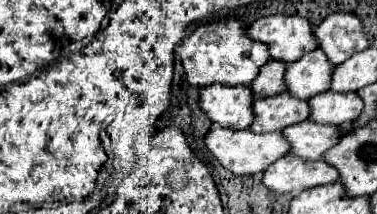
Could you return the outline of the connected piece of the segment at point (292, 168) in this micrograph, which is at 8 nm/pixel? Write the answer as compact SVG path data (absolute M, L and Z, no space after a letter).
M286 154L278 158L264 172L264 186L268 186L278 194L292 192L294 196L298 196L308 188L320 184L332 184L336 180L338 180L338 172L334 172L334 168L330 168L324 160L310 162L294 154Z

